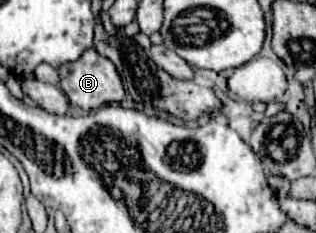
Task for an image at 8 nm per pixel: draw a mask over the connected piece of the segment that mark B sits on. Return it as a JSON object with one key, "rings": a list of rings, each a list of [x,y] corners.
{"rings":[[[94,48],[86,50],[76,62],[62,64],[58,68],[60,72],[60,88],[70,100],[70,104],[82,108],[82,110],[96,110],[102,104],[108,102],[120,102],[124,98],[122,80],[118,78],[118,72],[114,70],[114,64],[108,58],[102,58]]]}

